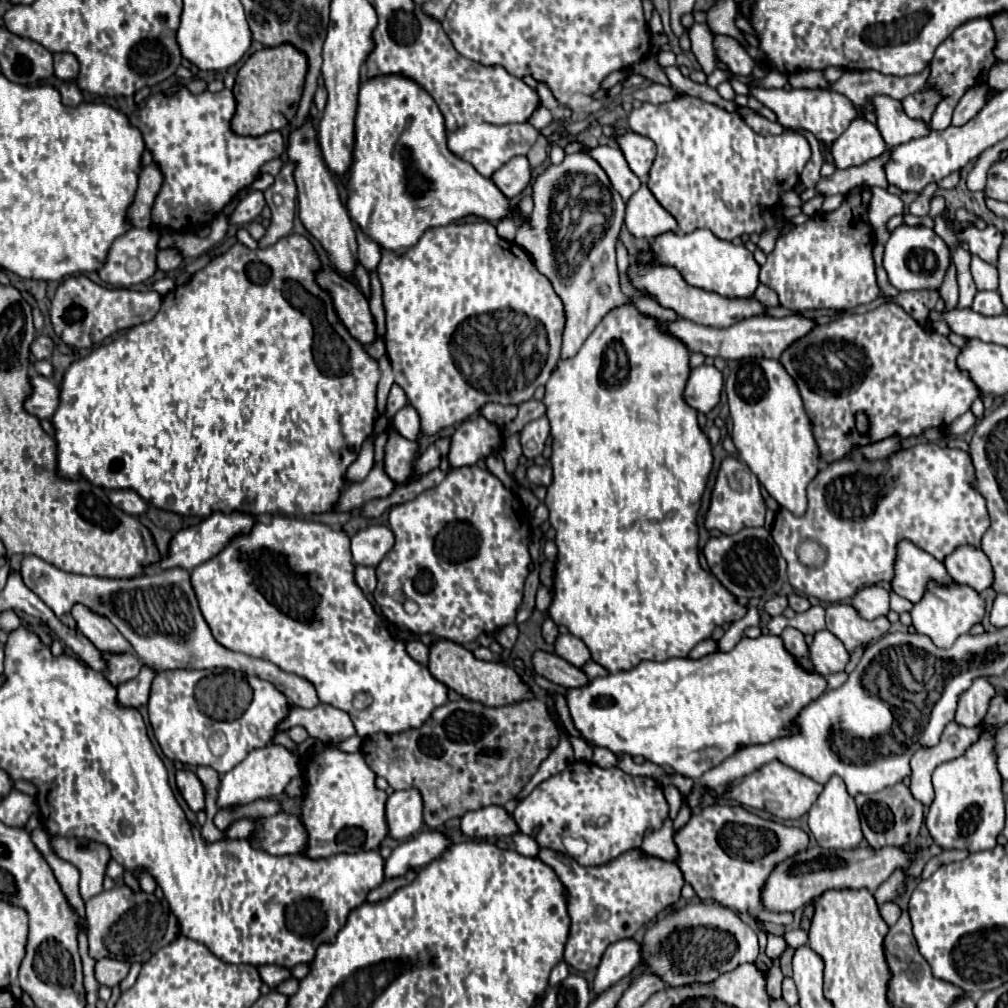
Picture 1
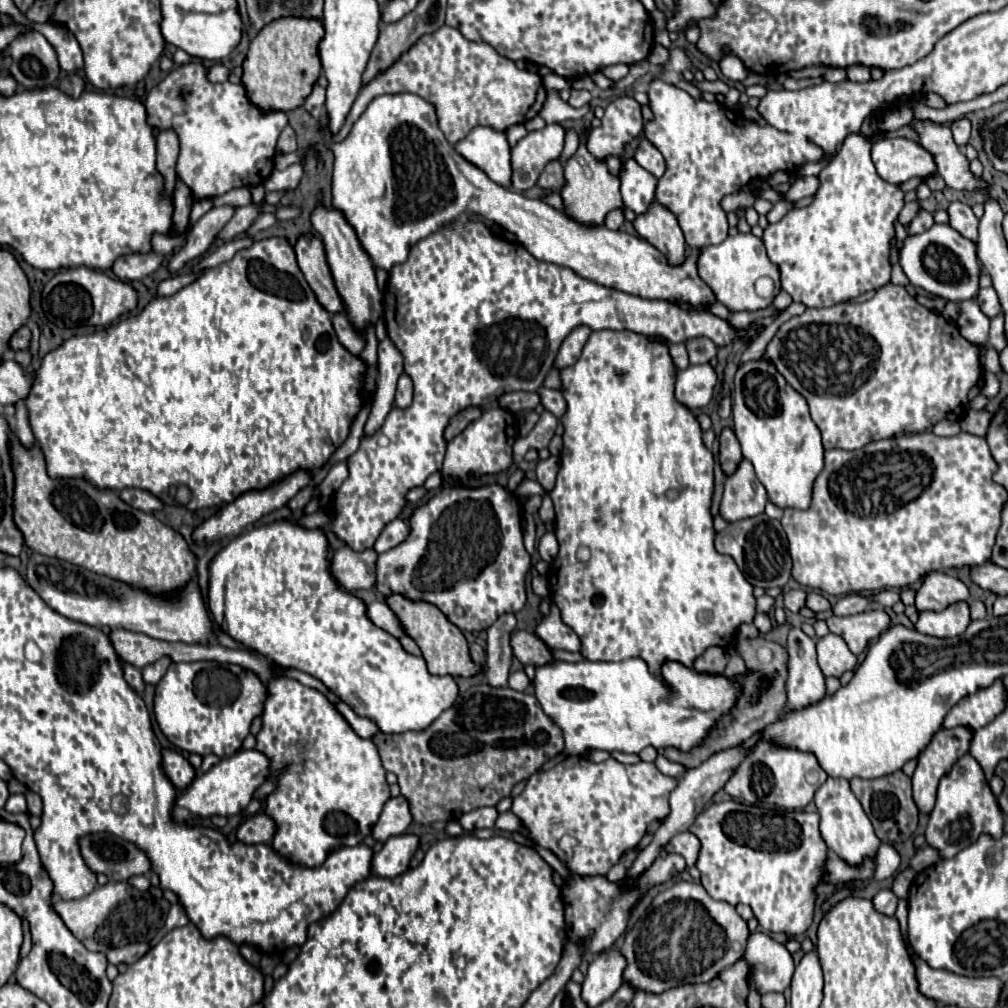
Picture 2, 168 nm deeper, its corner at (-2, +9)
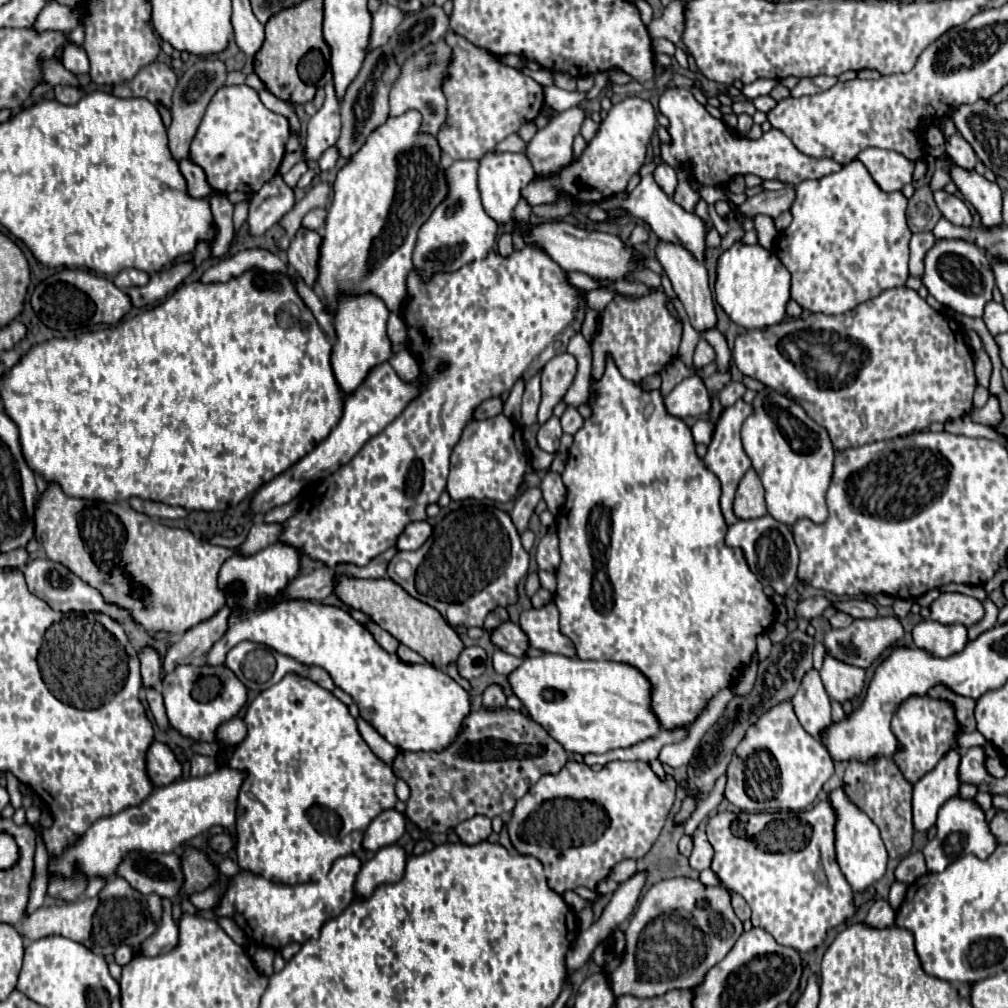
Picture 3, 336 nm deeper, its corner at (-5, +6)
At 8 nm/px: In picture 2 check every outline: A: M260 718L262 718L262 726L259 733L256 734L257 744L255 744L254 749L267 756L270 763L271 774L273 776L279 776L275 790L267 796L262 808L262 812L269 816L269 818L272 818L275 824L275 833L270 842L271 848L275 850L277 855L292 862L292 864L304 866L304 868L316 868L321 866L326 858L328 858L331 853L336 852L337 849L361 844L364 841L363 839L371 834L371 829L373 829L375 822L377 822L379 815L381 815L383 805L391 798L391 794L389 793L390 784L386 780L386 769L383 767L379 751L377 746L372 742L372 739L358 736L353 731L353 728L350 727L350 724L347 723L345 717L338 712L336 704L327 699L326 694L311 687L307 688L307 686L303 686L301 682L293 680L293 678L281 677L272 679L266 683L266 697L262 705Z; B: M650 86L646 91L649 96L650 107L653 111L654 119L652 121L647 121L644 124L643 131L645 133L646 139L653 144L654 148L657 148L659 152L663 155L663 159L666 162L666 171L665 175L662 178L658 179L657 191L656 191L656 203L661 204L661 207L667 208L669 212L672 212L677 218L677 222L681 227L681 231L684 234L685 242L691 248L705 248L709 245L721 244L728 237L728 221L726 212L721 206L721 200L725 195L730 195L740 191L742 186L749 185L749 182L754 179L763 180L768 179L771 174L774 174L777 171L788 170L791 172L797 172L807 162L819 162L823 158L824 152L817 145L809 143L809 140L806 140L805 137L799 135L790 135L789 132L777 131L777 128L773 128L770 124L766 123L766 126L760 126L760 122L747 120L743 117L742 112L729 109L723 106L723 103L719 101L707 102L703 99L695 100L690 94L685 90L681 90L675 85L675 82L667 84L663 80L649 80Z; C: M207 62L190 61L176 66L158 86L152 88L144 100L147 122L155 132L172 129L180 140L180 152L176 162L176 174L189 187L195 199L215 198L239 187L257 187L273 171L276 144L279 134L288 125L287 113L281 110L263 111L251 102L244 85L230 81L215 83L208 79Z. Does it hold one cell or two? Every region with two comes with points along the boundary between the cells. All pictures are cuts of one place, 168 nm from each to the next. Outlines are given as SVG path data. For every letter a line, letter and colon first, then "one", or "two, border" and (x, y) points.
A: one
B: one
C: one

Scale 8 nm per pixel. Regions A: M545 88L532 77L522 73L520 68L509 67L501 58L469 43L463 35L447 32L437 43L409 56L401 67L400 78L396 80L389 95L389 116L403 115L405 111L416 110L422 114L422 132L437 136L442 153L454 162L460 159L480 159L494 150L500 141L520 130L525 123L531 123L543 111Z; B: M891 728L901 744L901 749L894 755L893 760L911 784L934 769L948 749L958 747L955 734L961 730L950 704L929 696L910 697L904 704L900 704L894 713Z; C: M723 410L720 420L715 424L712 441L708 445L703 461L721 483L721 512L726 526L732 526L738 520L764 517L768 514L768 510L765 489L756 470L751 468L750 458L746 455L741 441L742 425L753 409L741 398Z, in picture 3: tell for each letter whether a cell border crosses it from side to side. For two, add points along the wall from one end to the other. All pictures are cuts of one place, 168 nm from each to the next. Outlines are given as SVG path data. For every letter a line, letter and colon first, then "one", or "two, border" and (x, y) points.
A: two, border (443, 39), (450, 48), (450, 57), (440, 85), (446, 102), (445, 120), (437, 135)
B: one
C: two, border (750, 467), (741, 477), (734, 493), (732, 512), (738, 519)

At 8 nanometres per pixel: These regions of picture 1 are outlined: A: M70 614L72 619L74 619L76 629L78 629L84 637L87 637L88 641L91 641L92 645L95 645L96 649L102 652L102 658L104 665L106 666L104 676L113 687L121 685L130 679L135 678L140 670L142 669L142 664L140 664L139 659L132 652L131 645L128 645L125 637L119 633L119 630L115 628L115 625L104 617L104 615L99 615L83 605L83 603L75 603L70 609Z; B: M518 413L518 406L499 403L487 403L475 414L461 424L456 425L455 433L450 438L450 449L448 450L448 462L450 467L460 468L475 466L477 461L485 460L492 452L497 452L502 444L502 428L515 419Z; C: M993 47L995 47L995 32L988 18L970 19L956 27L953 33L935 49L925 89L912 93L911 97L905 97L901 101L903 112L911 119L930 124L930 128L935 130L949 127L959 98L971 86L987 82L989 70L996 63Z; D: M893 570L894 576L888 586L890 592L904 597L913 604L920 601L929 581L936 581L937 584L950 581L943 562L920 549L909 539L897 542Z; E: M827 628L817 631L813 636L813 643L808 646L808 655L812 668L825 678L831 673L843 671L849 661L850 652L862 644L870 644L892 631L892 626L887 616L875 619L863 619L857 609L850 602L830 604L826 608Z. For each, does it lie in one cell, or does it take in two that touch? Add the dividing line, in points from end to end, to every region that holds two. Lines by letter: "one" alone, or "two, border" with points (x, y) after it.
A: two, border (130, 651), (114, 652), (107, 650), (102, 652)
B: two, border (477, 414), (489, 421), (501, 428)
C: two, border (928, 82), (944, 95), (944, 99), (934, 111), (929, 121), (930, 123)
D: one
E: two, border (826, 628), (840, 640), (849, 652)

